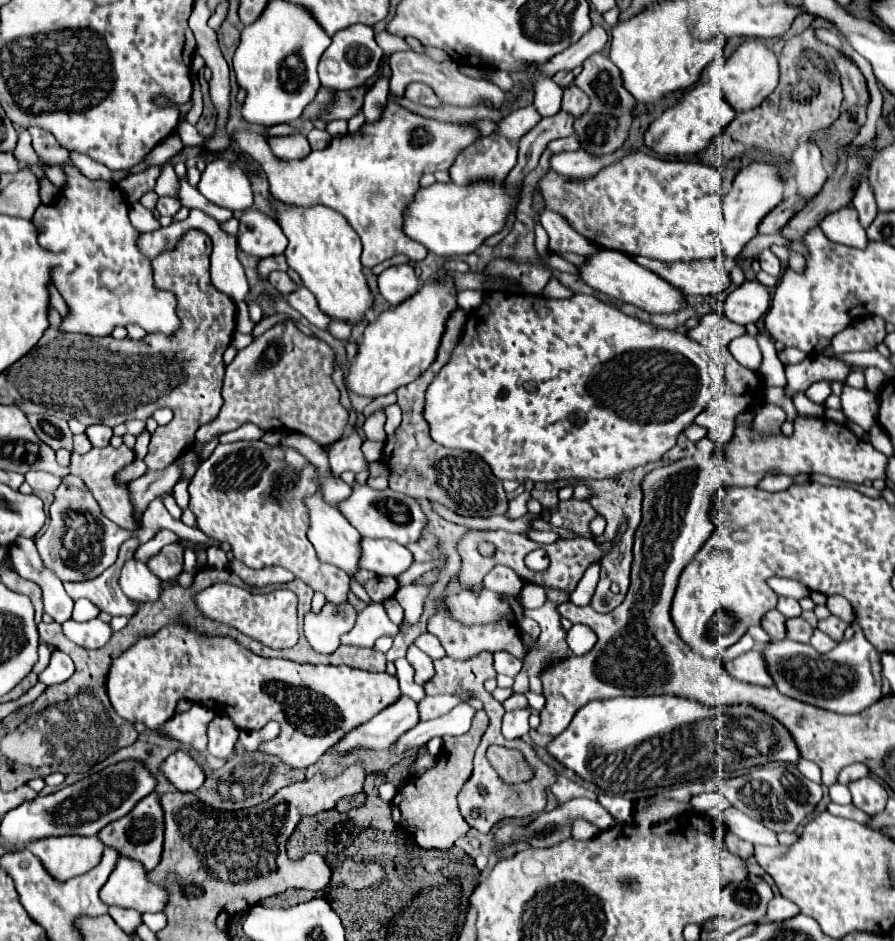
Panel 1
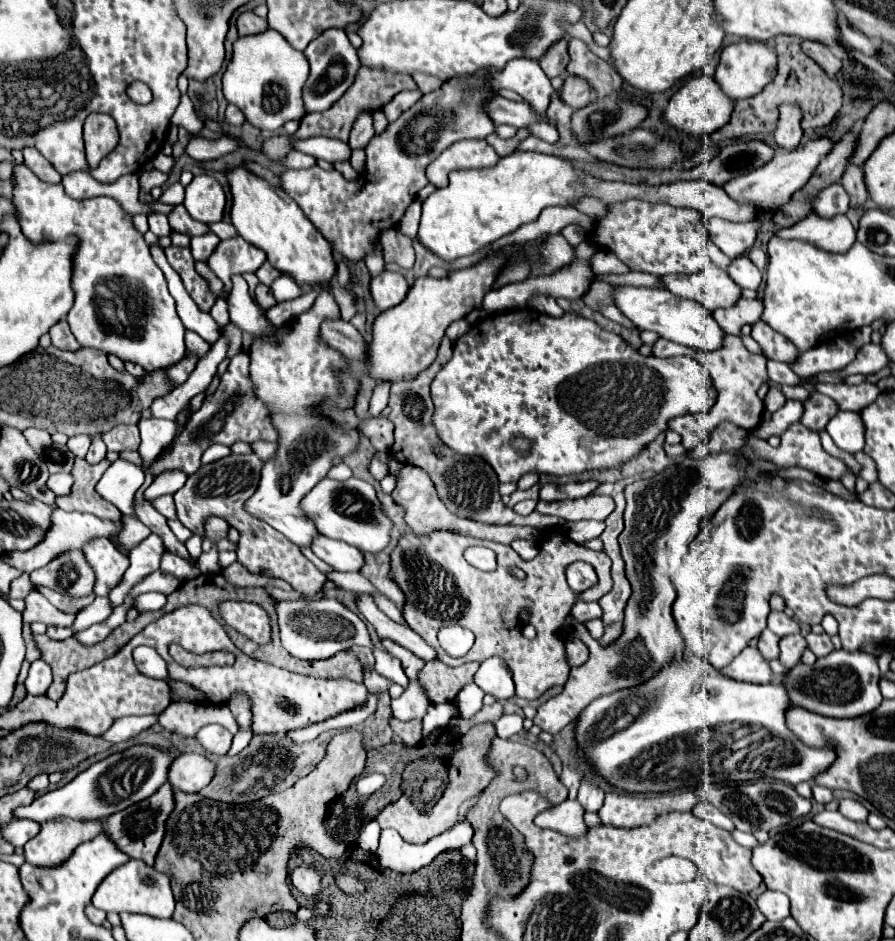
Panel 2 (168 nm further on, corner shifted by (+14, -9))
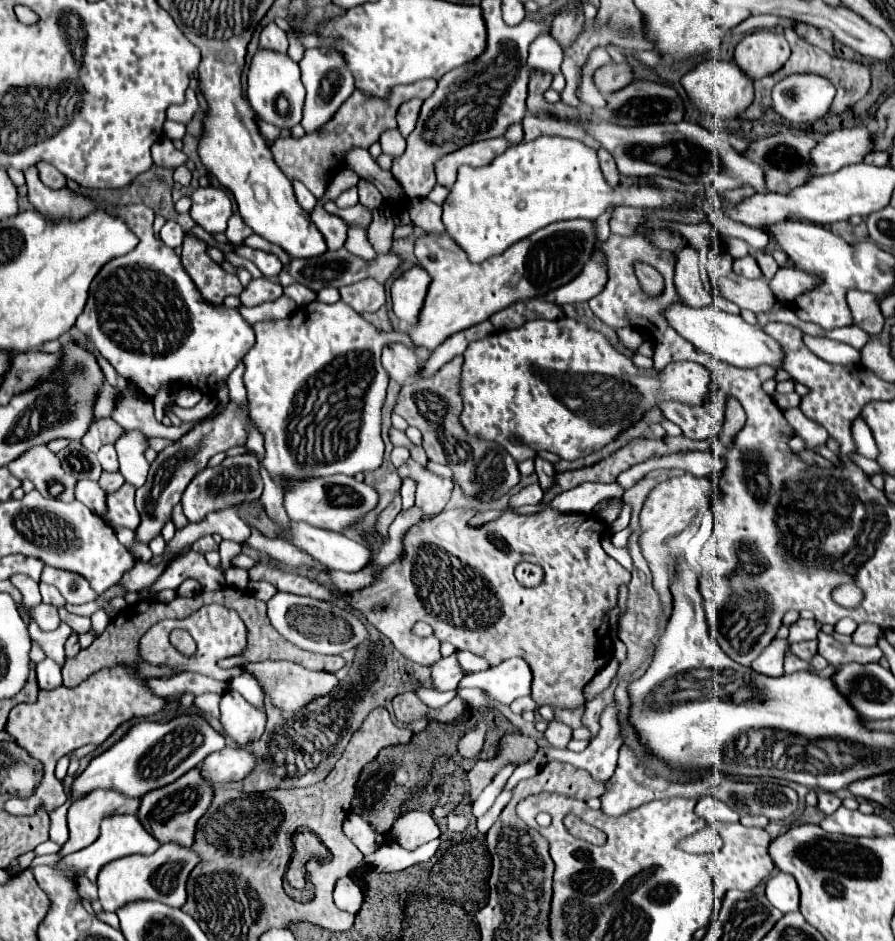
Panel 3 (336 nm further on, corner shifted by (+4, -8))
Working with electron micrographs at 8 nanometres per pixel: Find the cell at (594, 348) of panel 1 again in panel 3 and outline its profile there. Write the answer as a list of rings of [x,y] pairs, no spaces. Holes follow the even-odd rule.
[[[574,319],[526,321],[518,329],[496,331],[486,339],[474,341],[464,353],[462,367],[462,425],[480,439],[500,443],[518,463],[534,459],[536,451],[552,451],[562,459],[578,459],[610,443],[622,429],[636,423],[660,399],[676,399],[686,405],[700,405],[710,395],[712,377],[698,363],[672,363],[662,373],[634,367],[630,357],[618,353],[602,333]]]

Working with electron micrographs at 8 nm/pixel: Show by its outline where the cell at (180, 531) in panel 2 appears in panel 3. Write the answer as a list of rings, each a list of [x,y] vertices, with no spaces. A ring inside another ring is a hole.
[[[206,535],[202,539],[198,539],[196,543],[192,543],[192,551],[198,551],[198,553],[208,553],[208,551],[218,551],[218,543]]]

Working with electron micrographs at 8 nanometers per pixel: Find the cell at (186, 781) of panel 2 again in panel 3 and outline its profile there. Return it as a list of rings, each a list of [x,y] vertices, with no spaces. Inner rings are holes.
[[[226,747],[208,755],[208,759],[204,759],[198,767],[202,769],[202,775],[214,785],[240,781],[256,767],[256,755],[242,747]]]

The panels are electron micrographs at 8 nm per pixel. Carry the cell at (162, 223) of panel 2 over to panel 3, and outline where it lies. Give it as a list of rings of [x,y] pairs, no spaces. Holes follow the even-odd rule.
[[[170,219],[170,221],[166,221],[166,225],[162,227],[160,237],[162,237],[162,241],[164,241],[168,247],[176,249],[176,247],[180,247],[180,245],[182,245],[184,231],[182,231],[182,227],[180,227],[176,221],[172,221],[172,219]]]

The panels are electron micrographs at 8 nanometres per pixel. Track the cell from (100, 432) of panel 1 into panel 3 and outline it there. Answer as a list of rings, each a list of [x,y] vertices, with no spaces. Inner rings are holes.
[[[104,445],[100,451],[98,451],[98,459],[102,463],[102,469],[104,471],[118,471],[118,457],[116,457],[116,451],[112,445]]]

